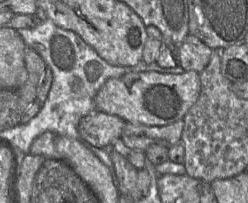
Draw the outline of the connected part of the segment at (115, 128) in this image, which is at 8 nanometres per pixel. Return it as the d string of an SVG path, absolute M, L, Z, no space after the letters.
M94 111L81 119L78 125L80 136L97 148L110 148L111 143L121 138L126 121L116 115Z

